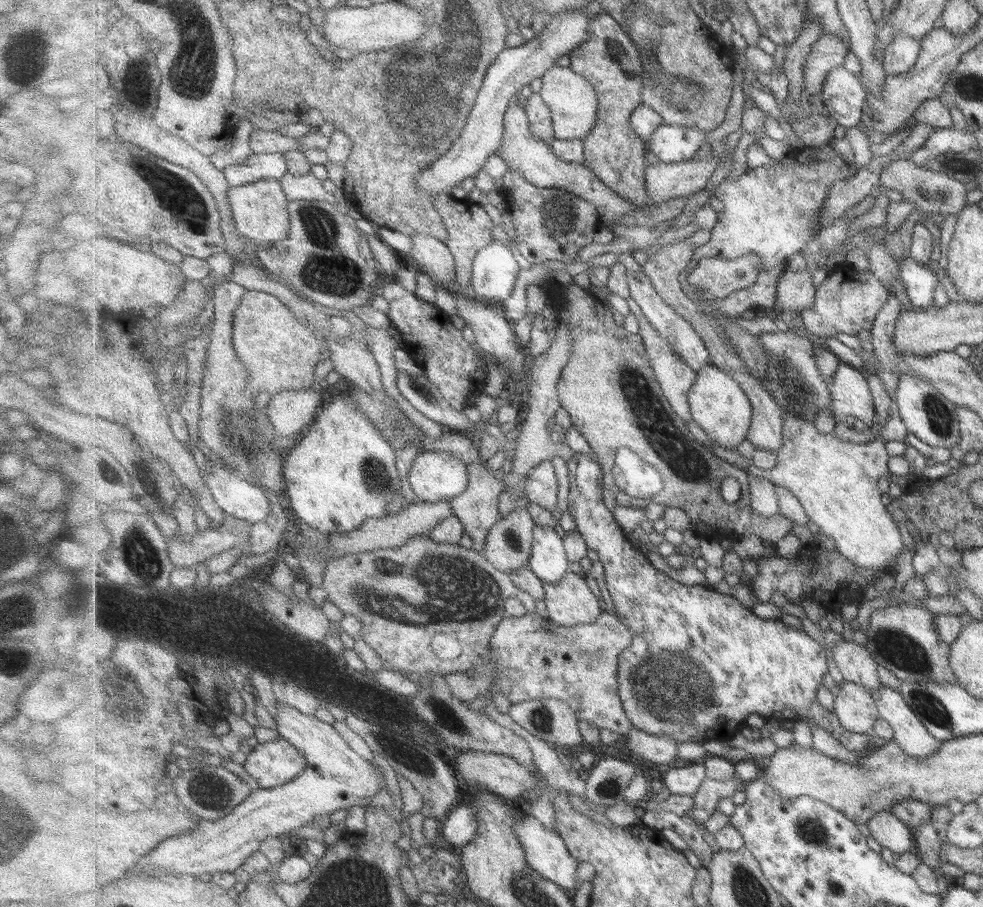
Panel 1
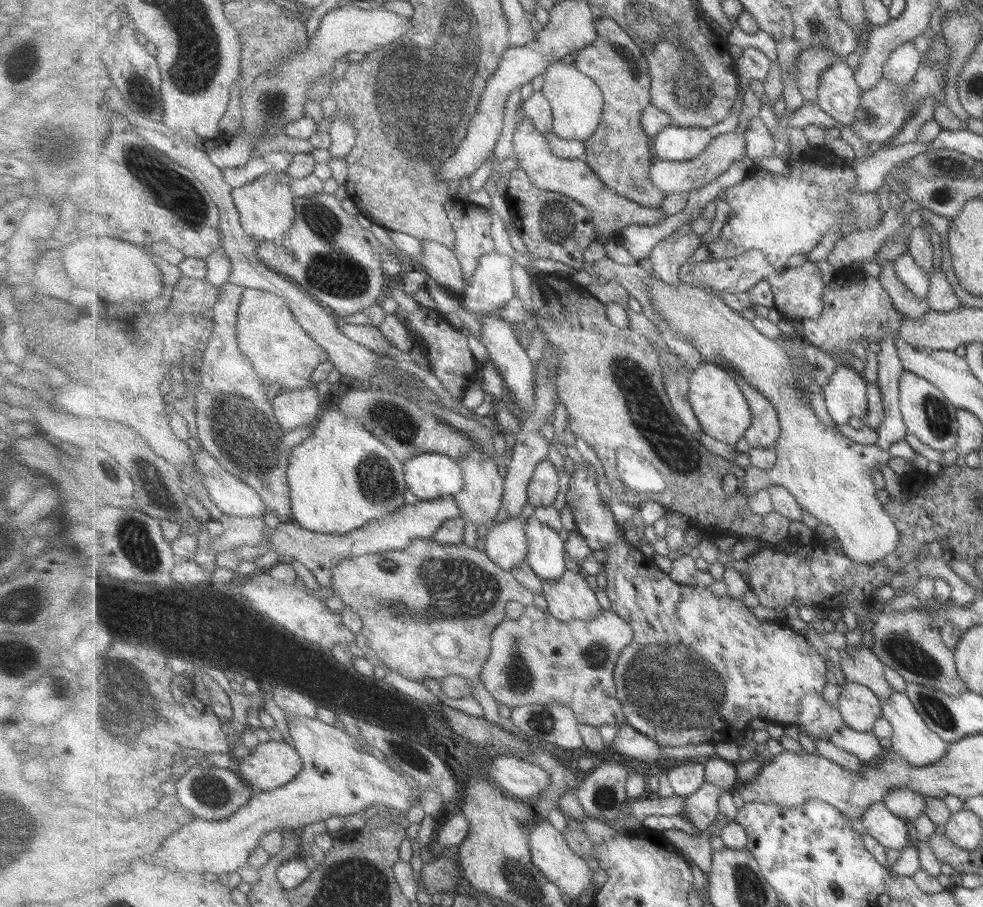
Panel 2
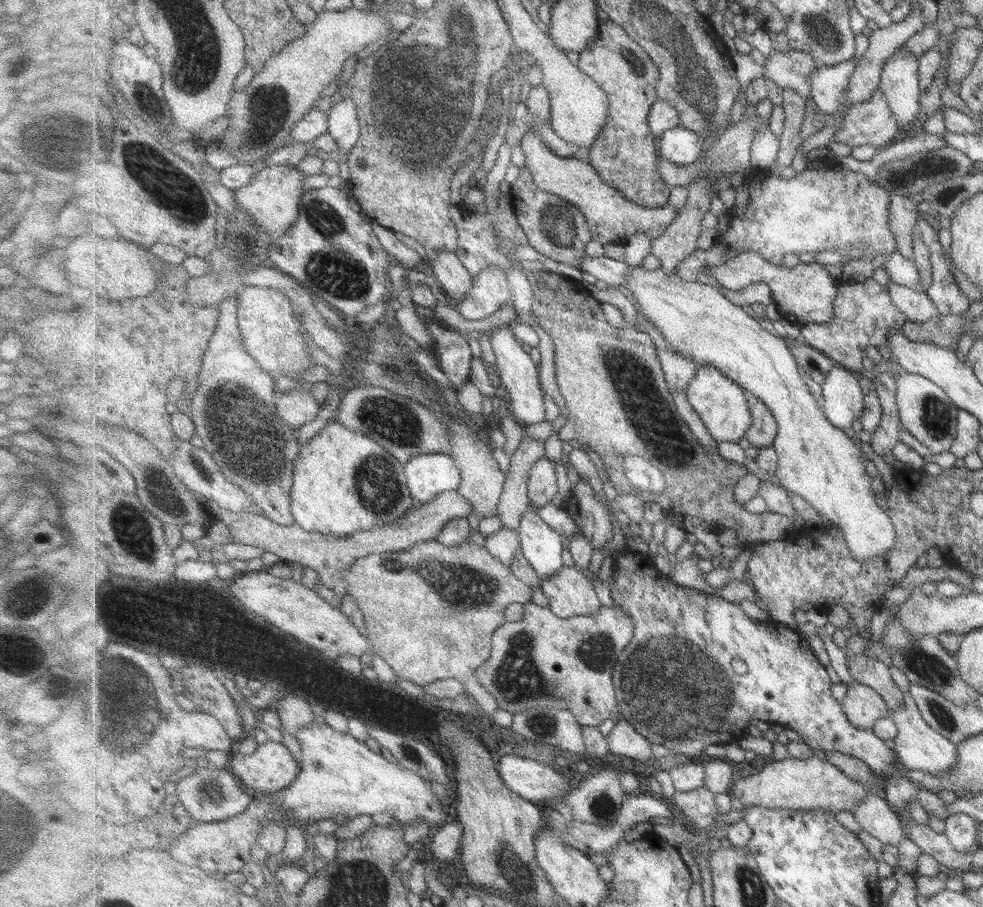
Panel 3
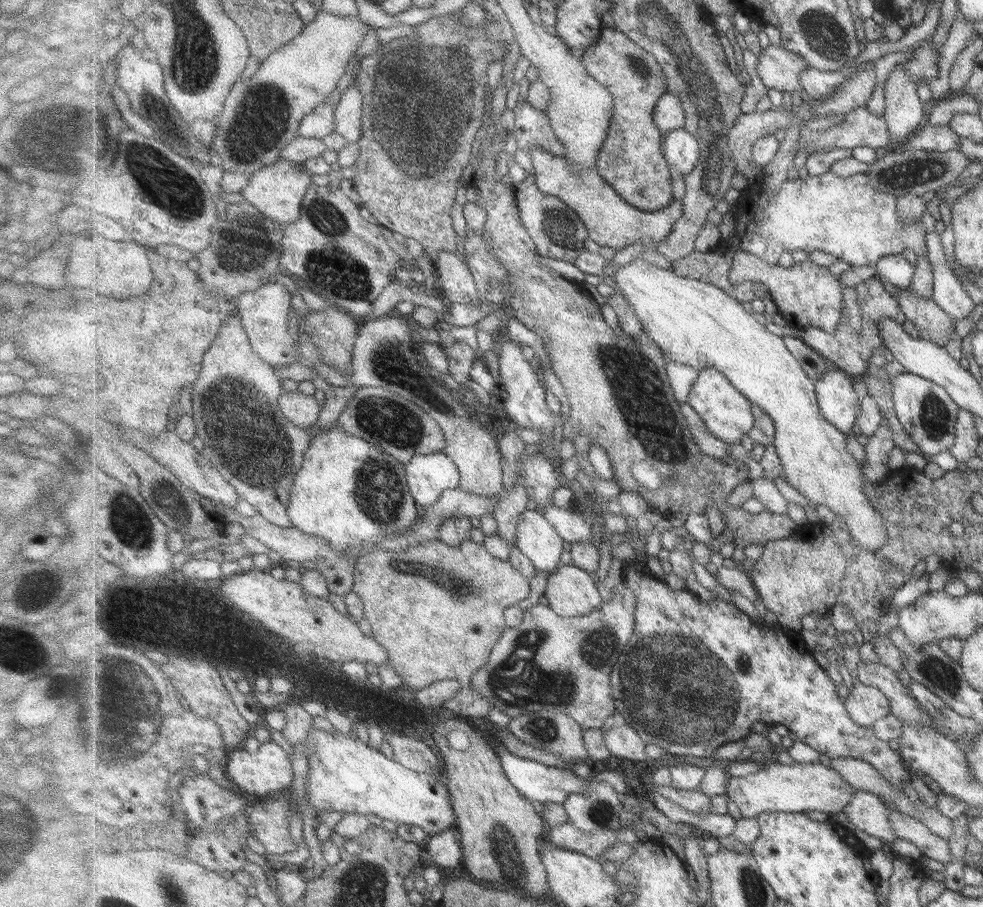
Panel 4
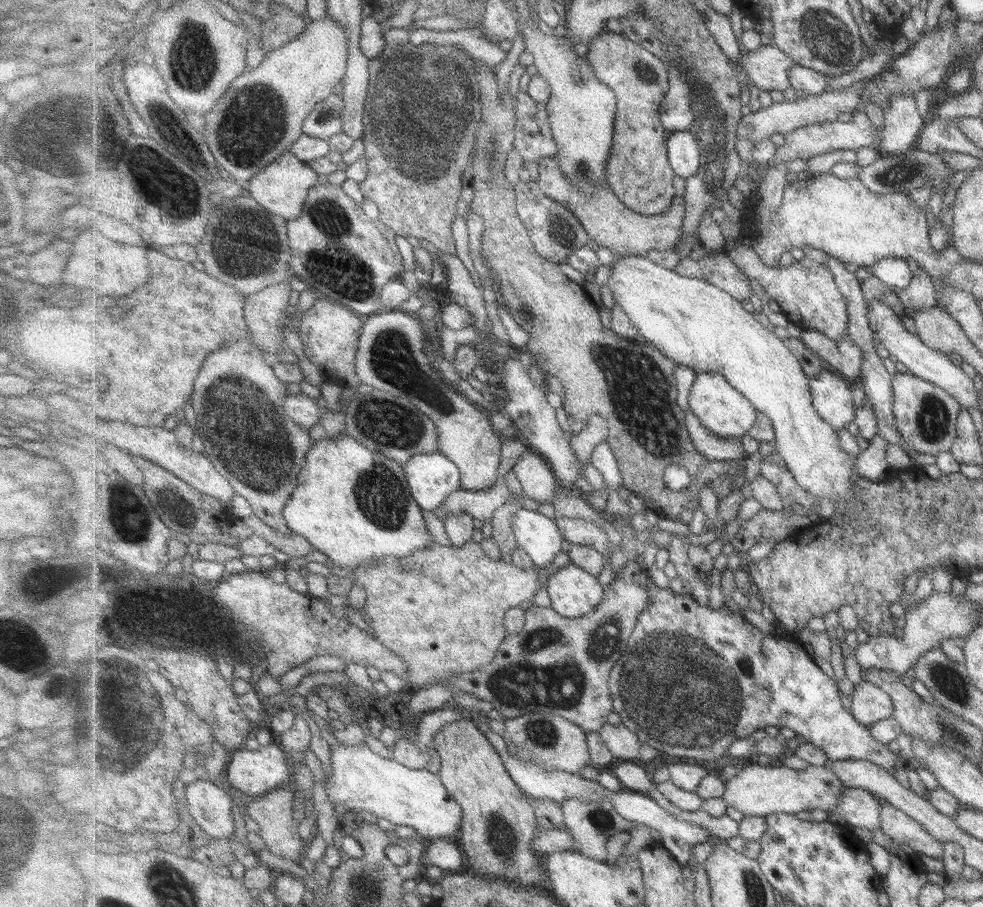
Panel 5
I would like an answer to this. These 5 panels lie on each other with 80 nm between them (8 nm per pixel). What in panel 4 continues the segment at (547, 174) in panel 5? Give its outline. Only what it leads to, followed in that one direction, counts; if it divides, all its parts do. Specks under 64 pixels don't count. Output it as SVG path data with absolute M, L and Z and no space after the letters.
M533 149L528 155L539 189L543 190L544 194L563 200L585 224L590 238L600 246L614 248L615 252L632 244L642 244L645 249L655 248L670 237L673 226L683 215L683 204L679 201L674 201L667 209L661 211L639 210L623 199L596 169L587 169L585 173L575 175L567 159L561 155L553 155L543 149Z

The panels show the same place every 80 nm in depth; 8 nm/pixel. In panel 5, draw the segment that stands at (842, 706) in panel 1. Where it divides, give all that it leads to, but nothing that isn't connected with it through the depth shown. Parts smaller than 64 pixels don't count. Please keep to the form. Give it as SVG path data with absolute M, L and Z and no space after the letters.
M865 680L854 686L849 709L855 715L855 718L867 727L891 718L895 713L891 696L881 687Z

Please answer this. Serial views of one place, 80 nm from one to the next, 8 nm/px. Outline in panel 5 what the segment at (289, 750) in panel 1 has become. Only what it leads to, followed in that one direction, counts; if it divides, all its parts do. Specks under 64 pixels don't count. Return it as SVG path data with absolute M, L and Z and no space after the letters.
M279 744L260 746L259 750L254 751L242 747L231 751L230 755L231 760L226 773L228 782L233 788L240 790L247 796L258 798L292 781L291 761Z

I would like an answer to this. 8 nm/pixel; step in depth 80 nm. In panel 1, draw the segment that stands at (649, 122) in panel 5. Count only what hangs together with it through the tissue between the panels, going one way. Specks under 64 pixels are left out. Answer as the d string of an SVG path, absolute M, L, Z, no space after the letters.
M605 12L593 15L591 26L591 38L569 54L570 67L590 79L598 91L598 121L584 139L584 166L621 198L636 208L647 209L651 203L646 184L646 171L650 167L647 162L649 150L631 124L631 116L642 105L646 84L642 54L614 16Z

